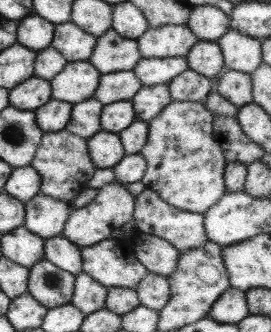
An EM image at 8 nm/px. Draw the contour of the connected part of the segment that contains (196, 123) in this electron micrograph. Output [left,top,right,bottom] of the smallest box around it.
[140,102,226,214]

